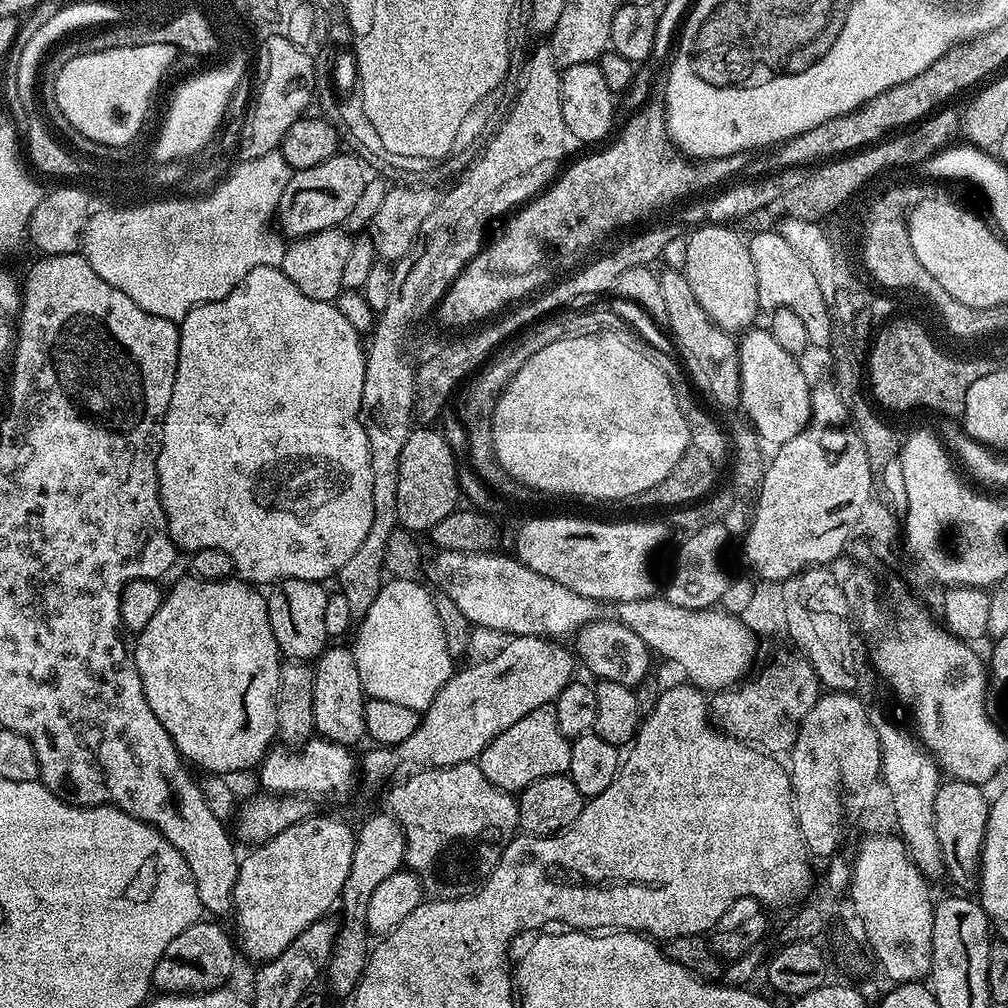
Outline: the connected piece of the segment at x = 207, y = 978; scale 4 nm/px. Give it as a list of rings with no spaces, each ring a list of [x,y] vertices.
[[[201,919],[194,926],[182,930],[170,946],[166,946],[164,957],[154,966],[152,988],[164,994],[195,994],[215,992],[227,985],[230,970],[238,960],[238,948],[233,937],[228,936],[211,919]]]

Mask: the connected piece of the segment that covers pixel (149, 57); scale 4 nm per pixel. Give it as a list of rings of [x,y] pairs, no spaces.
[[[169,44],[150,45],[127,45],[125,48],[102,50],[98,53],[82,54],[81,57],[71,58],[66,66],[62,66],[61,72],[56,80],[56,98],[62,113],[70,120],[70,124],[78,129],[86,138],[92,139],[96,143],[104,144],[107,147],[122,148],[133,143],[132,139],[144,128],[144,119],[148,116],[148,107],[152,104],[152,95],[160,88],[160,83],[164,80],[164,75],[172,68],[172,63],[178,57],[178,49]]]

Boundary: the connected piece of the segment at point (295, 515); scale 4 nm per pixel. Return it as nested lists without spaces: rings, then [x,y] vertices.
[[[255,268],[242,278],[230,295],[221,300],[211,300],[205,304],[199,304],[185,314],[184,319],[179,321],[180,345],[178,346],[178,366],[174,374],[174,390],[170,394],[170,406],[164,415],[164,425],[160,431],[160,453],[158,454],[158,490],[162,510],[166,514],[166,522],[170,530],[170,538],[175,542],[177,549],[186,550],[191,554],[198,550],[222,550],[222,554],[230,554],[235,571],[239,579],[247,580],[256,586],[271,586],[277,580],[314,580],[317,582],[327,581],[327,576],[335,577],[346,566],[346,562],[358,551],[358,546],[370,534],[370,522],[374,522],[374,477],[370,470],[370,446],[366,438],[366,430],[362,419],[362,382],[364,381],[364,358],[366,344],[361,333],[342,316],[335,303],[326,300],[306,298],[290,278],[280,268]]]

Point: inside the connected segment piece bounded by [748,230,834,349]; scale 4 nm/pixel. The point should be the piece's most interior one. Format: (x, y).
(784, 281)

